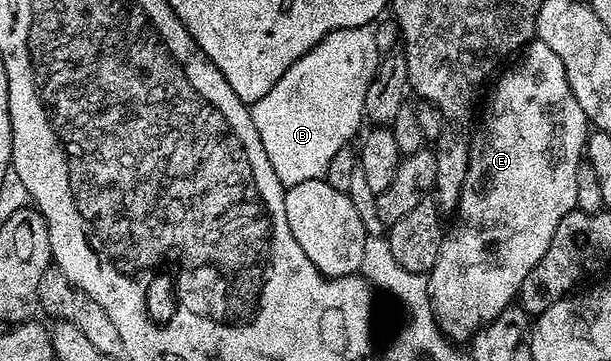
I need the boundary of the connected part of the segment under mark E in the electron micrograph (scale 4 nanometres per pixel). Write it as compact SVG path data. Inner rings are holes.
M532 39L523 48L521 58L516 67L494 80L495 92L487 103L483 124L478 124L471 136L465 185L461 185L459 206L453 215L455 224L450 224L444 234L437 265L429 273L435 324L455 345L466 344L486 323L516 302L519 286L545 257L561 217L576 210L577 169L584 162L589 134L587 118L569 89L561 59L545 41Z

